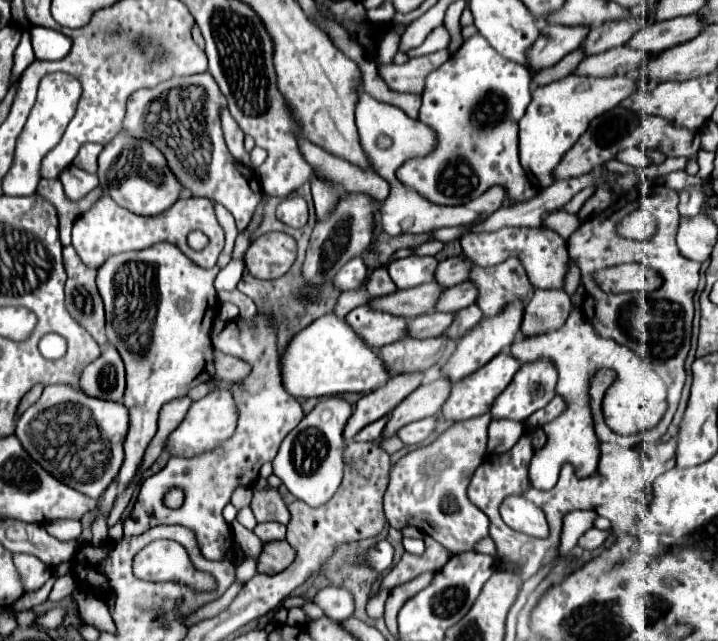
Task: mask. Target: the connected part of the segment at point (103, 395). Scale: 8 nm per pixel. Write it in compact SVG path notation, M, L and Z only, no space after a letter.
M108 345L102 355L86 365L80 375L78 387L90 397L100 397L104 401L122 401L124 399L124 363L118 351Z

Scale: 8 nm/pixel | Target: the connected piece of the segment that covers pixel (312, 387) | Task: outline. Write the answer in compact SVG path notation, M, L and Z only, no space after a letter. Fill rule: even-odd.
M330 313L302 329L282 357L282 385L294 397L336 397L340 393L372 393L390 379L378 349L366 345L346 319Z

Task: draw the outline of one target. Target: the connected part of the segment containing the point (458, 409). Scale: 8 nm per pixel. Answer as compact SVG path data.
M506 351L498 353L488 365L484 365L484 369L480 369L480 373L474 373L472 377L468 377L452 387L450 397L446 399L446 403L442 407L442 415L450 421L464 421L464 419L472 419L476 415L488 413L492 407L492 401L510 385L510 381L518 373L518 369L520 369L520 361L516 361L516 357L512 357Z

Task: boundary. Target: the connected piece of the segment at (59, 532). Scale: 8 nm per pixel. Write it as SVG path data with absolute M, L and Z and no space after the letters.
M72 519L52 521L52 523L48 522L44 527L46 527L46 531L48 531L52 537L56 537L56 539L60 539L60 541L74 541L74 539L78 539L80 533L82 533L80 521L72 521Z

